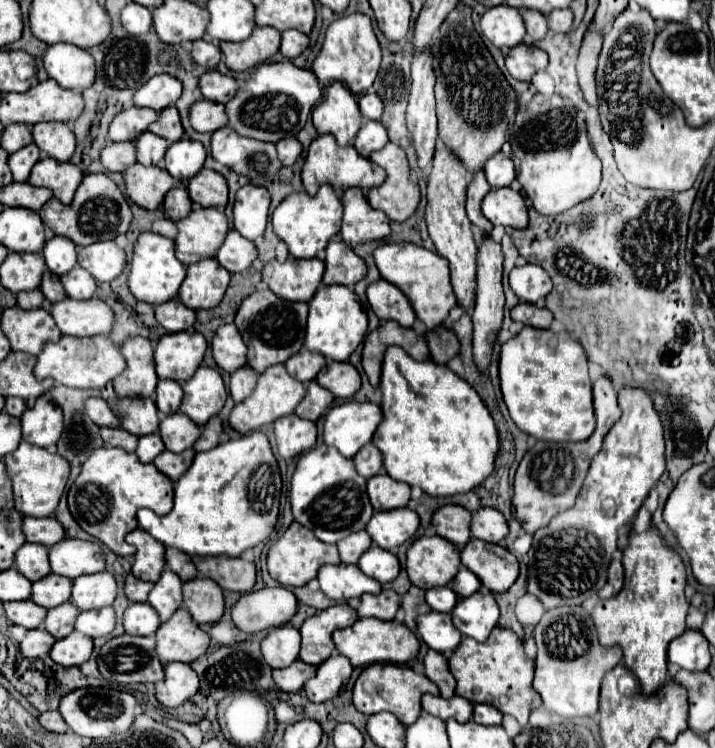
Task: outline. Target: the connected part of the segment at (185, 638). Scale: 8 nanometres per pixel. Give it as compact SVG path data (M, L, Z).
M183 606L159 626L155 638L155 650L161 664L191 662L199 658L209 646L209 636L199 628L199 624L191 620L189 612Z

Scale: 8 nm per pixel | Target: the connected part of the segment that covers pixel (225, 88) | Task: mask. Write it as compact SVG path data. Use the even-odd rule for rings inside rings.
M209 70L199 78L199 88L201 88L203 98L225 104L227 100L231 100L231 96L235 96L237 82L235 78L223 76L217 70Z

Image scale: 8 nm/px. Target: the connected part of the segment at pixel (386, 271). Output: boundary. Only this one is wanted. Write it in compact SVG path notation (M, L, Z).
M399 242L399 244L381 244L373 252L373 258L381 278L395 284L411 300L417 318L429 330L439 326L449 316L449 310L457 304L449 282L449 264L437 252L431 252L411 242Z

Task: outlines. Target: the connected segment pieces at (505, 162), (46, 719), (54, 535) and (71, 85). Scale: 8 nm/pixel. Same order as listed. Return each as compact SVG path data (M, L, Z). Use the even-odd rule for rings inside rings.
M497 152L495 156L491 156L485 166L483 166L485 178L491 184L491 188L503 188L509 186L515 180L515 164L509 156L505 156L503 152Z
M43 712L39 716L39 724L45 730L53 730L53 732L69 732L67 726L63 724L63 718L59 716L59 712Z
M23 516L23 534L25 534L27 542L43 544L47 548L51 548L53 544L57 544L59 540L65 538L63 526L53 516L47 516L47 518Z
M51 44L43 56L43 68L49 78L57 80L63 88L83 90L89 88L95 80L95 62L93 56L73 44Z

